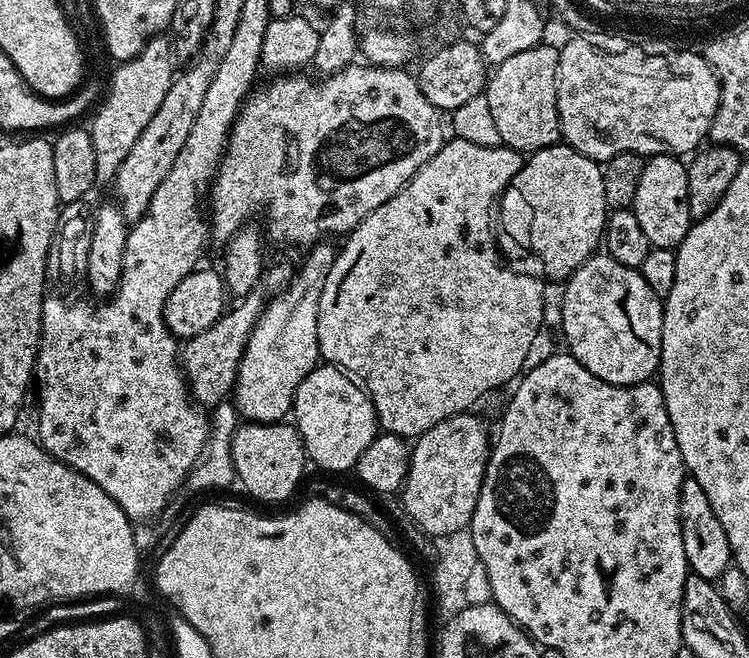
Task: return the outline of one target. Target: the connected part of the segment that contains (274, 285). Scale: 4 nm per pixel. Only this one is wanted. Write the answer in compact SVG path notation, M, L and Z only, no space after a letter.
M269 263L261 274L259 284L245 296L239 297L235 301L236 305L233 308L231 305L217 324L210 326L210 330L202 330L202 334L183 341L182 367L195 403L201 406L215 406L235 389L236 371L258 318L269 300L276 293L284 291L286 285L292 281L293 275L293 265Z

